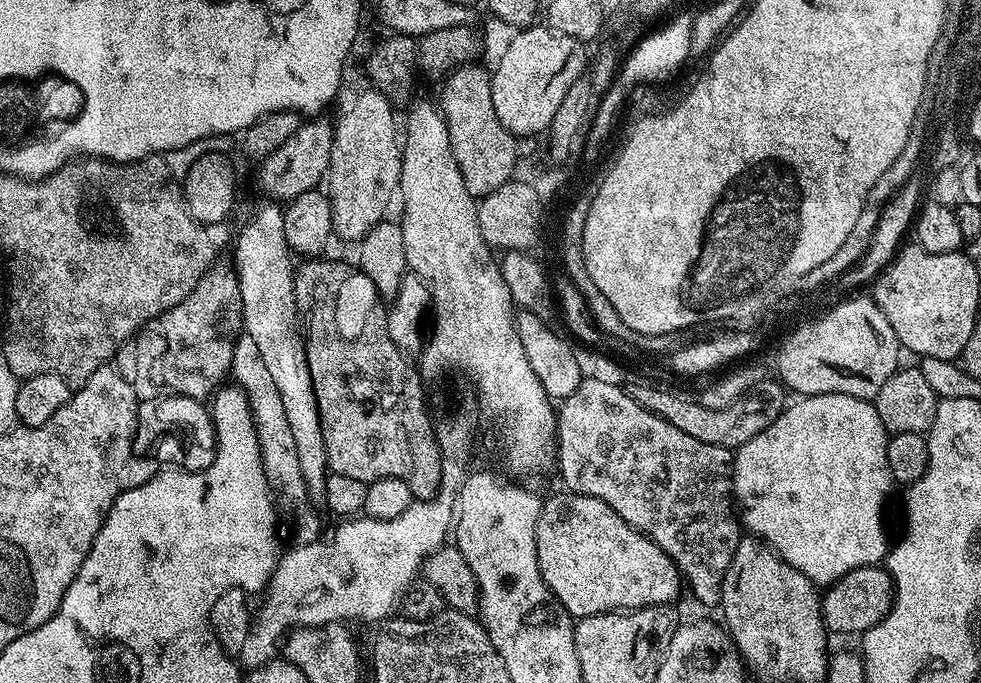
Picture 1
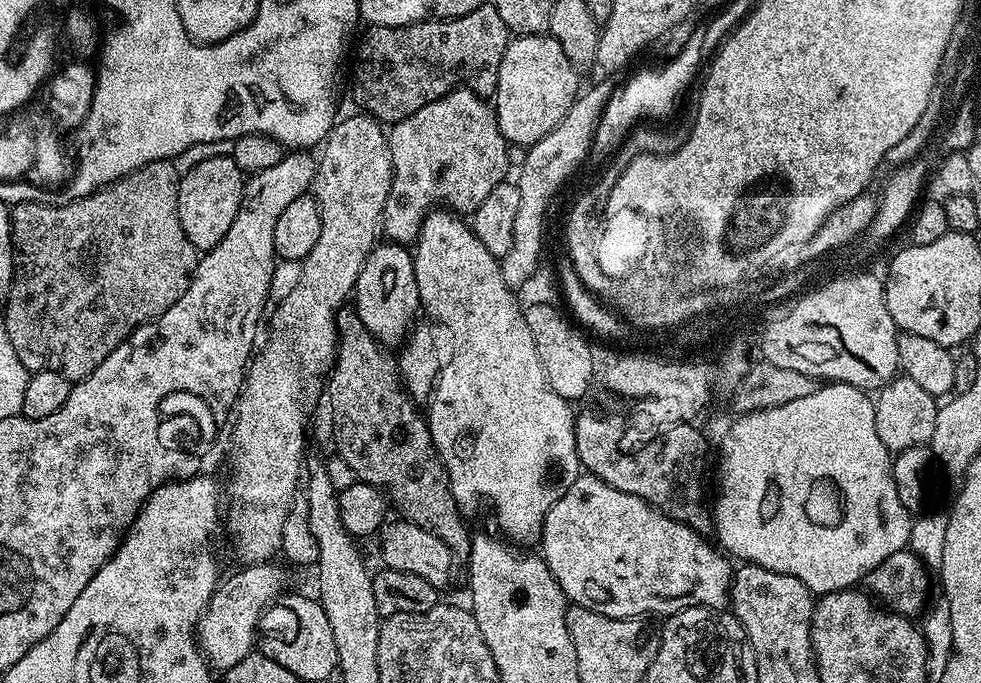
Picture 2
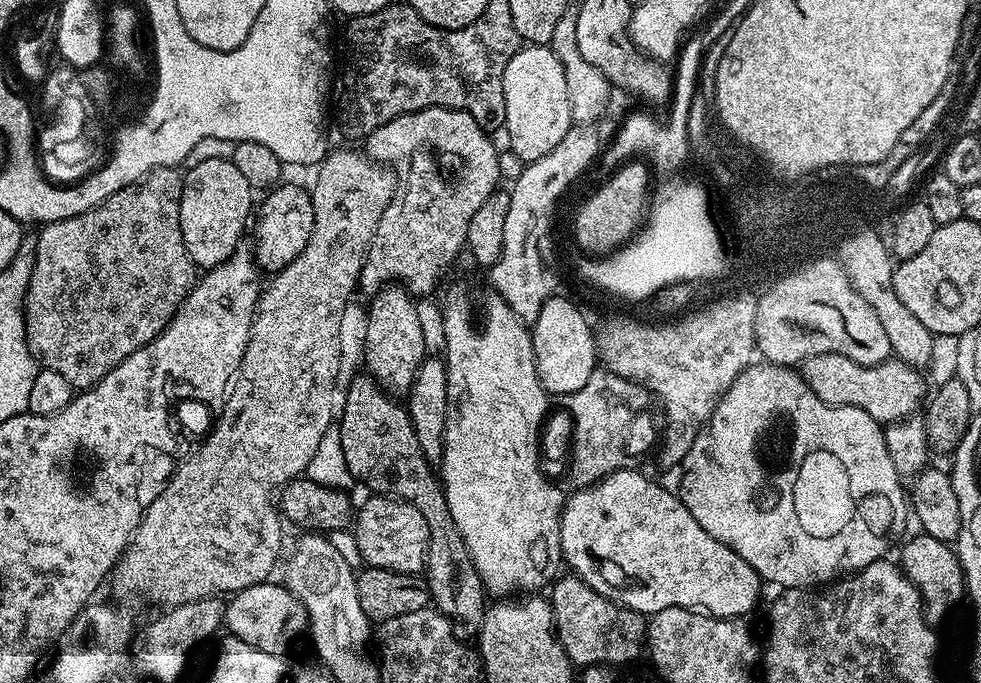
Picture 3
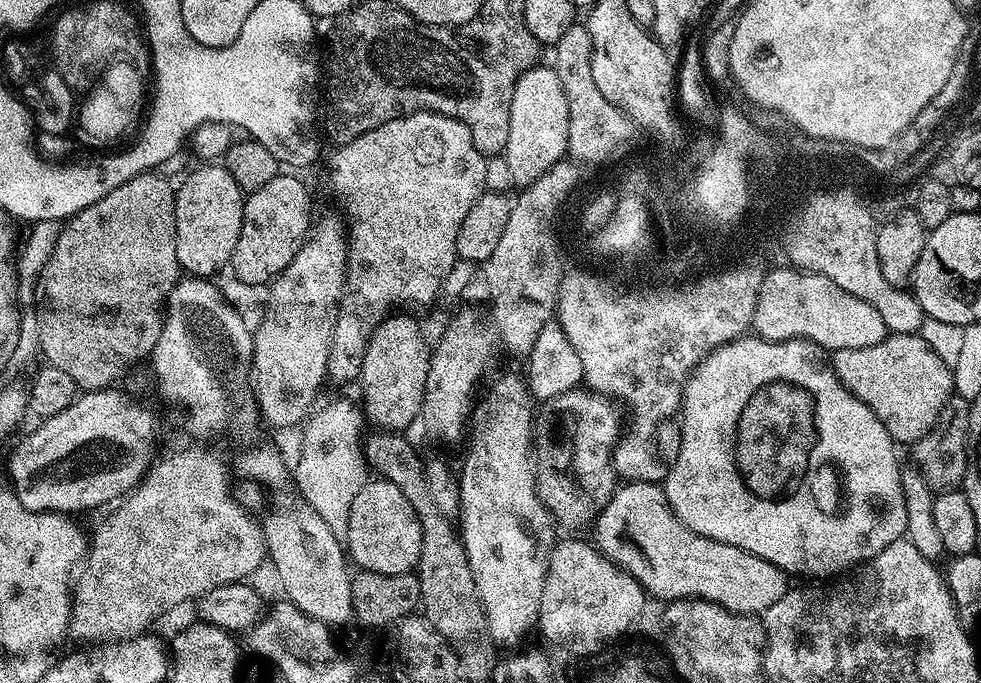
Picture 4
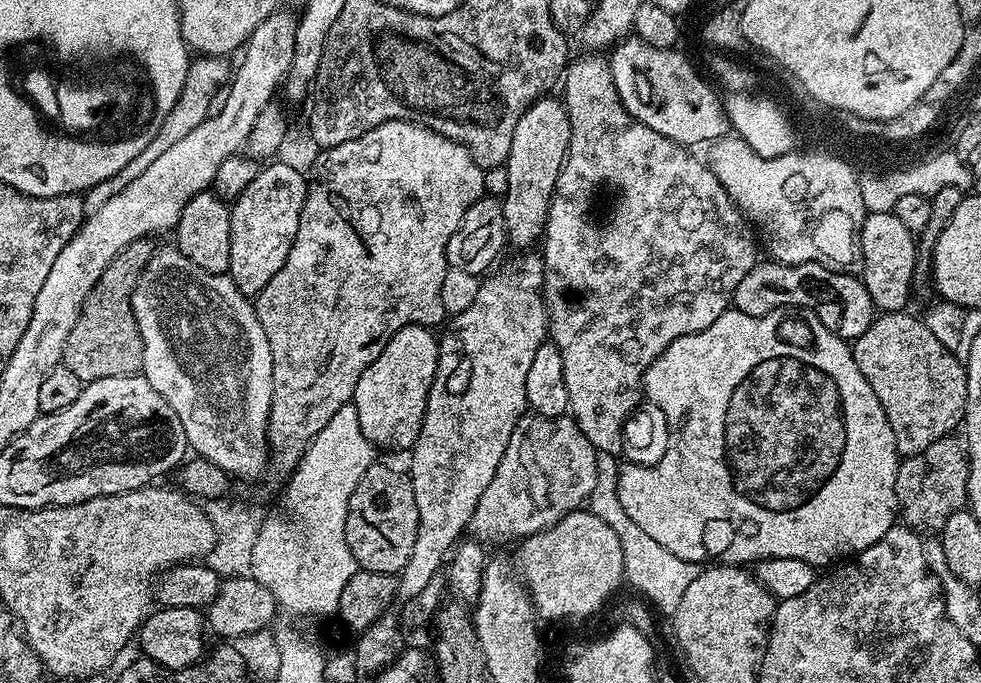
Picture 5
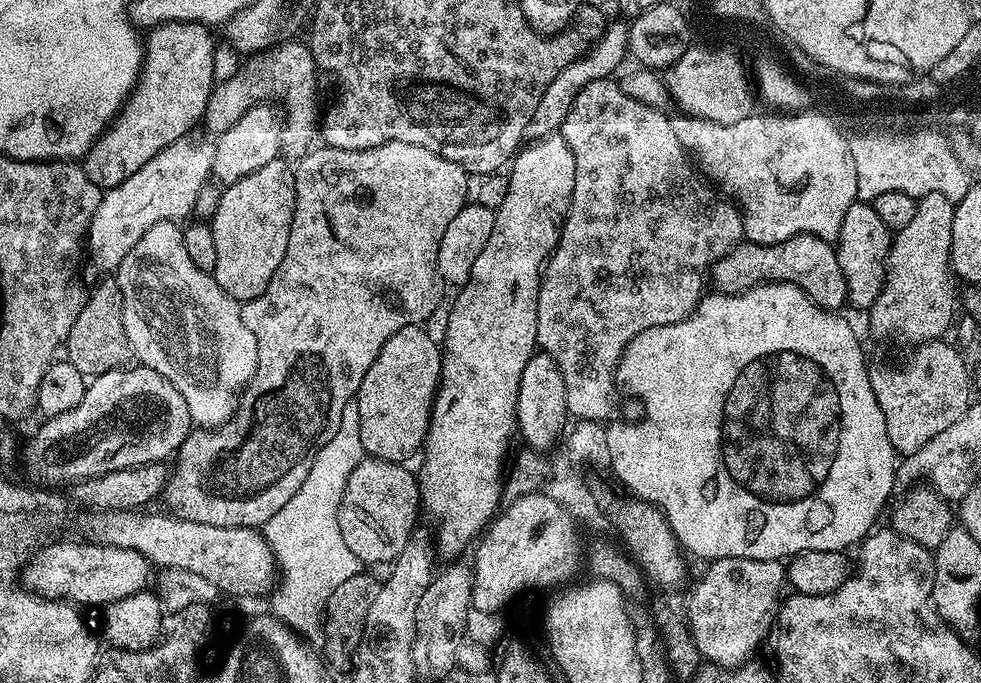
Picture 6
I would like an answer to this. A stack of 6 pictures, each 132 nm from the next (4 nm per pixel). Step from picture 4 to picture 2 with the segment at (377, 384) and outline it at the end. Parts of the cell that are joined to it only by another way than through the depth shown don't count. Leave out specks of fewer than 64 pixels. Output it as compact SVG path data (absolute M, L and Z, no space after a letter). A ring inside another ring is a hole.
M380 242L366 258L358 274L358 282L354 289L354 301L356 300L354 311L362 326L370 330L370 334L379 344L399 345L413 327L417 319L416 311L418 313L421 311L412 257L413 253L405 245Z

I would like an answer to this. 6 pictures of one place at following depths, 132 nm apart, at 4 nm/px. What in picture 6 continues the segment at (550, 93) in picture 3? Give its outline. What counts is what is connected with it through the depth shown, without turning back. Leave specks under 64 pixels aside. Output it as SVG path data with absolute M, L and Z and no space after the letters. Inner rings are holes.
M553 134L551 136L542 136L533 139L527 146L521 147L520 151L516 153L514 159L511 161L510 169L507 173L508 178L508 189L506 190L506 198L502 201L502 206L498 206L494 209L496 217L494 218L494 230L490 233L490 238L486 242L485 248L482 250L482 254L478 254L477 260L474 262L474 270L469 274L468 281L465 282L459 289L460 292L456 296L456 301L452 304L452 313L448 316L448 325L444 328L444 340L442 336L442 359L440 361L440 386L436 390L436 399L432 401L432 418L428 425L428 436L424 440L424 447L422 449L422 457L424 456L424 465L421 466L420 472L418 468L418 483L420 486L420 495L423 503L428 504L430 507L438 510L440 509L440 516L442 518L442 526L440 528L440 540L438 536L438 544L441 549L445 548L448 552L460 552L467 544L468 539L471 536L477 534L477 536L489 525L489 522L493 519L493 516L497 513L497 510L501 507L500 504L500 475L504 472L504 455L508 452L508 439L511 438L512 432L517 431L518 425L516 423L516 403L518 402L518 390L520 389L520 383L522 382L522 370L526 370L526 362L530 362L530 358L535 356L538 351L538 345L536 343L536 335L538 334L538 290L540 289L540 277L544 271L544 266L548 262L548 257L551 256L552 251L556 248L556 243L560 241L560 229L564 226L564 217L567 213L570 202L572 201L572 195L574 194L574 154L570 150L570 146L565 142L563 135Z

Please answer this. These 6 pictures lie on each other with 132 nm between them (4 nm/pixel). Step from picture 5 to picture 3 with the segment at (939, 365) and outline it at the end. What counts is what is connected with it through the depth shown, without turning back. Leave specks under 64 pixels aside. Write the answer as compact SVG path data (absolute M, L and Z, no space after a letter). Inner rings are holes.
M837 352L814 354L800 361L798 371L806 386L810 386L810 390L814 390L814 394L818 394L824 404L841 404L866 410L866 414L870 414L870 418L874 418L882 426L913 415L926 400L925 377L917 369L897 358L883 360L874 366L862 366Z

